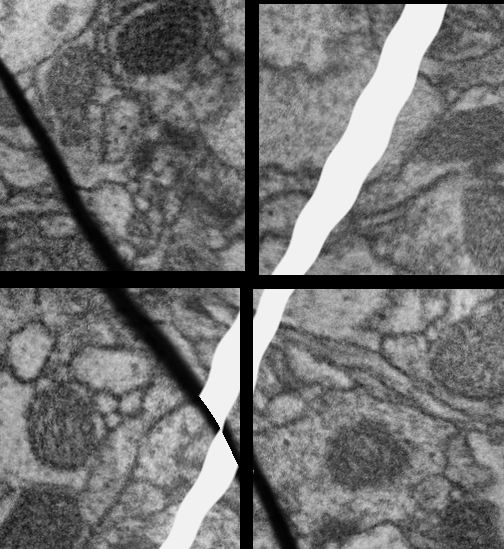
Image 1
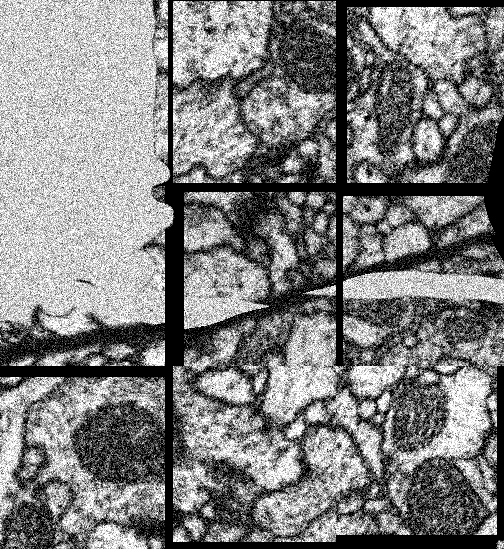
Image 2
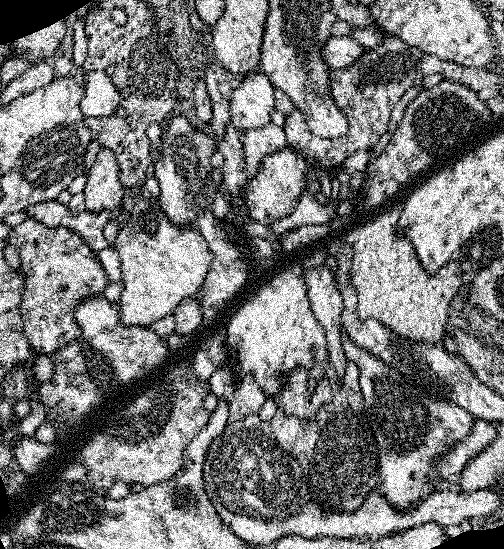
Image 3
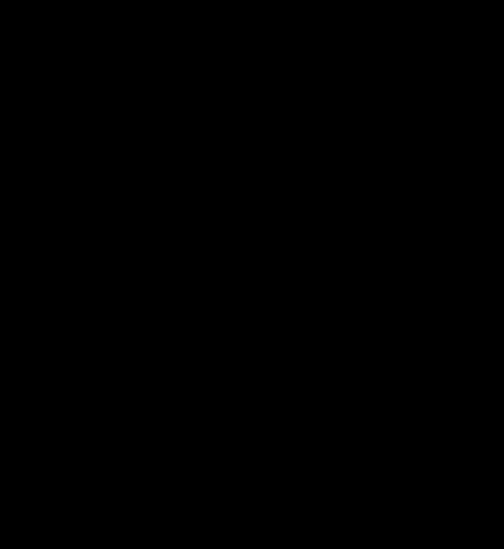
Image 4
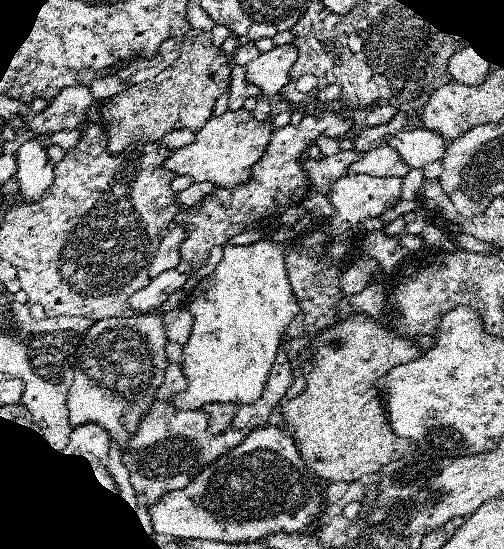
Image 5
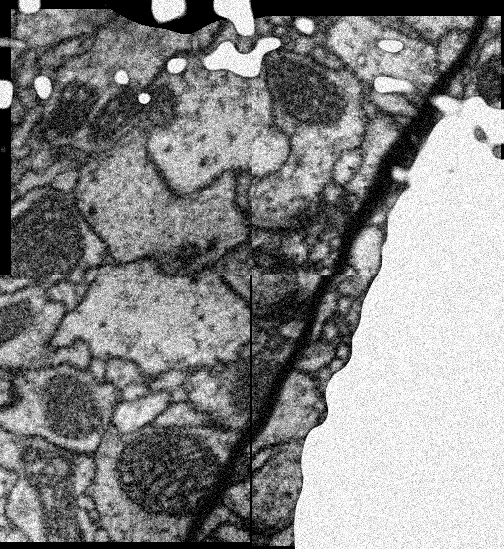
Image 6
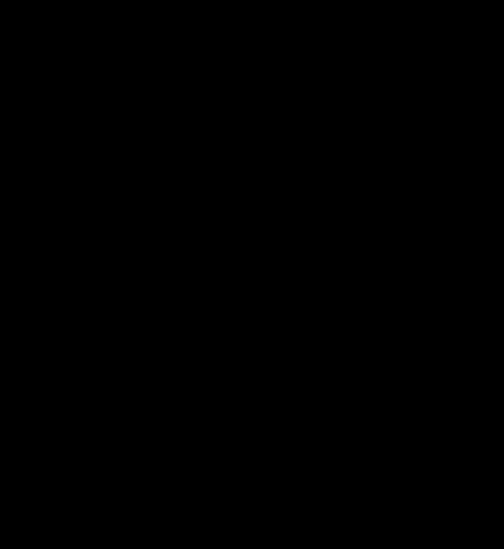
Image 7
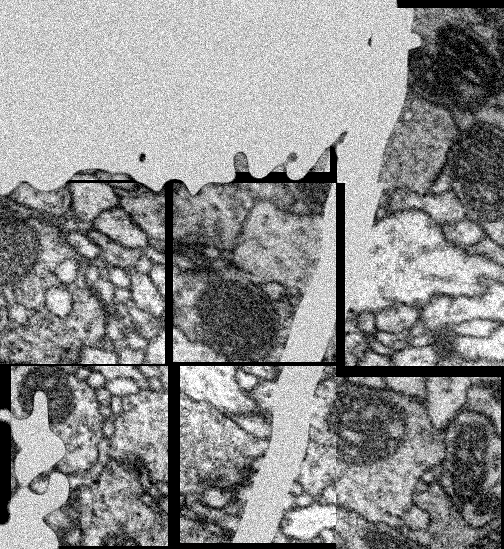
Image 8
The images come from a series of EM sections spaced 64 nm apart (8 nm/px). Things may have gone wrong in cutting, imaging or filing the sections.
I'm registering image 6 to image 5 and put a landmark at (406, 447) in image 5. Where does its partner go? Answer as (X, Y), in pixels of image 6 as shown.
(139, 130)

